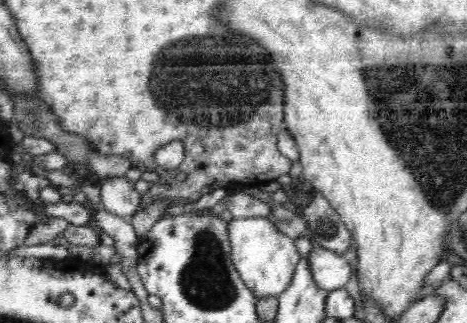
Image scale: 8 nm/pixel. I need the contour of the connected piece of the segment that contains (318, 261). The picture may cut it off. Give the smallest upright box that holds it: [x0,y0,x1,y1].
[308,246,353,291]

